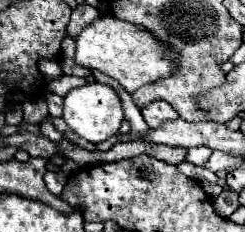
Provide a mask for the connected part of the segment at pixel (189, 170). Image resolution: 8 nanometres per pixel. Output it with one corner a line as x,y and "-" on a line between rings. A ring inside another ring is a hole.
186,161
180,163
176,167
179,172
186,175
187,177
195,179
198,182
207,180
211,183
218,184
224,190
227,189
225,179
219,178
215,173
209,171
208,169
205,169
201,166
191,165
191,163
187,163

